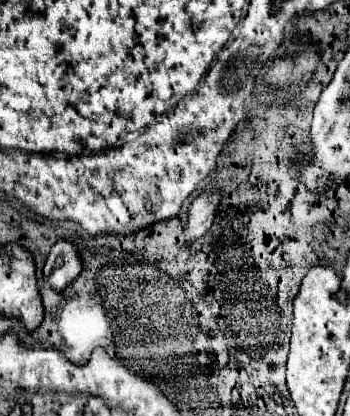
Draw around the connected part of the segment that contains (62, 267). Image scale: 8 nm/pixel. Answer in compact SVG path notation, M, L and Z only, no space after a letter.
M59 239L53 247L51 253L47 257L47 263L43 267L43 275L45 279L57 289L65 289L73 279L79 277L83 265L81 265L81 257L79 257L79 249L75 247L75 243Z

